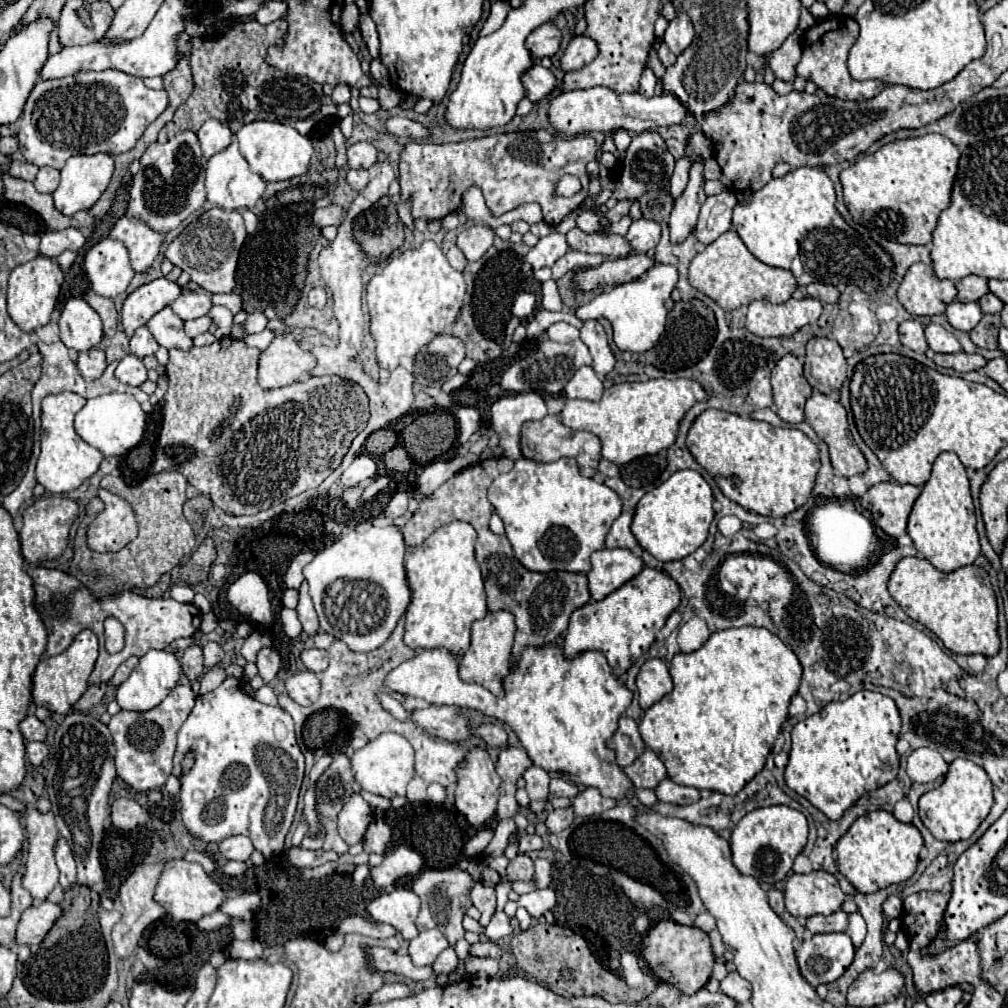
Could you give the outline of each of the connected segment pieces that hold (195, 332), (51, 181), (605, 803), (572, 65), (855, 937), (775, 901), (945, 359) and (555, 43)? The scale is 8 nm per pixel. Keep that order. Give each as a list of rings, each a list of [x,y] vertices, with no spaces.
[[[206,315],[206,317],[198,317],[198,319],[192,319],[192,321],[186,321],[184,323],[184,331],[188,337],[198,337],[200,333],[206,333],[212,325],[212,319]]]
[[[42,167],[36,175],[36,181],[34,181],[34,187],[40,191],[40,193],[54,193],[54,189],[58,187],[60,183],[60,171],[54,169],[54,167]]]
[[[586,787],[578,793],[578,797],[572,801],[572,809],[580,817],[592,817],[598,813],[604,813],[618,805],[618,799],[608,799],[600,793],[596,787]]]
[[[574,37],[564,53],[562,61],[562,69],[564,71],[576,71],[584,65],[588,65],[590,61],[594,61],[598,55],[598,43],[590,37]]]
[[[850,913],[850,915],[848,915],[848,921],[850,921],[850,923],[848,923],[846,933],[850,935],[854,947],[858,947],[858,945],[862,945],[864,937],[866,937],[866,923],[864,923],[864,919],[862,919],[860,913]]]
[[[772,889],[772,891],[768,891],[768,901],[770,901],[770,907],[778,913],[778,915],[782,915],[786,909],[784,909],[784,895],[782,895],[782,891],[778,891],[778,889]]]
[[[950,353],[950,355],[934,355],[934,363],[938,367],[948,367],[948,369],[954,369],[954,371],[960,371],[960,373],[966,373],[966,371],[976,371],[976,369],[982,369],[986,365],[986,359],[980,357],[980,355],[970,355],[970,353]]]
[[[546,23],[538,27],[534,33],[530,33],[530,41],[526,41],[526,45],[530,45],[530,53],[534,53],[536,59],[542,59],[556,55],[560,49],[560,41],[562,31],[556,25]]]

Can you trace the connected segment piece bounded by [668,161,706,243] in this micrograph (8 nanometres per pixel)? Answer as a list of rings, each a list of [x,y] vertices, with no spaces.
[[[694,161],[690,167],[688,185],[682,191],[682,195],[674,201],[674,209],[672,209],[672,215],[668,219],[670,239],[674,243],[684,241],[688,237],[690,229],[694,229],[696,219],[698,219],[698,211],[700,211],[704,201],[706,201],[706,195],[704,195],[704,163]]]

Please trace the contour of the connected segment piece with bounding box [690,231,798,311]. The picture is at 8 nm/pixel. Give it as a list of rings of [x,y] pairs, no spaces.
[[[726,231],[692,259],[690,285],[714,299],[724,311],[734,311],[742,305],[750,305],[756,299],[766,299],[770,303],[786,303],[792,297],[794,289],[798,289],[796,277],[790,271],[770,267],[758,261],[746,249],[736,231]]]

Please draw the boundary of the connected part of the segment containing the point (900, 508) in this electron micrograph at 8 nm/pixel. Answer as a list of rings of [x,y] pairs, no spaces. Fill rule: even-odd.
[[[896,481],[878,483],[860,499],[862,507],[870,511],[872,521],[890,537],[906,535],[906,523],[920,489],[914,485],[900,485]]]

